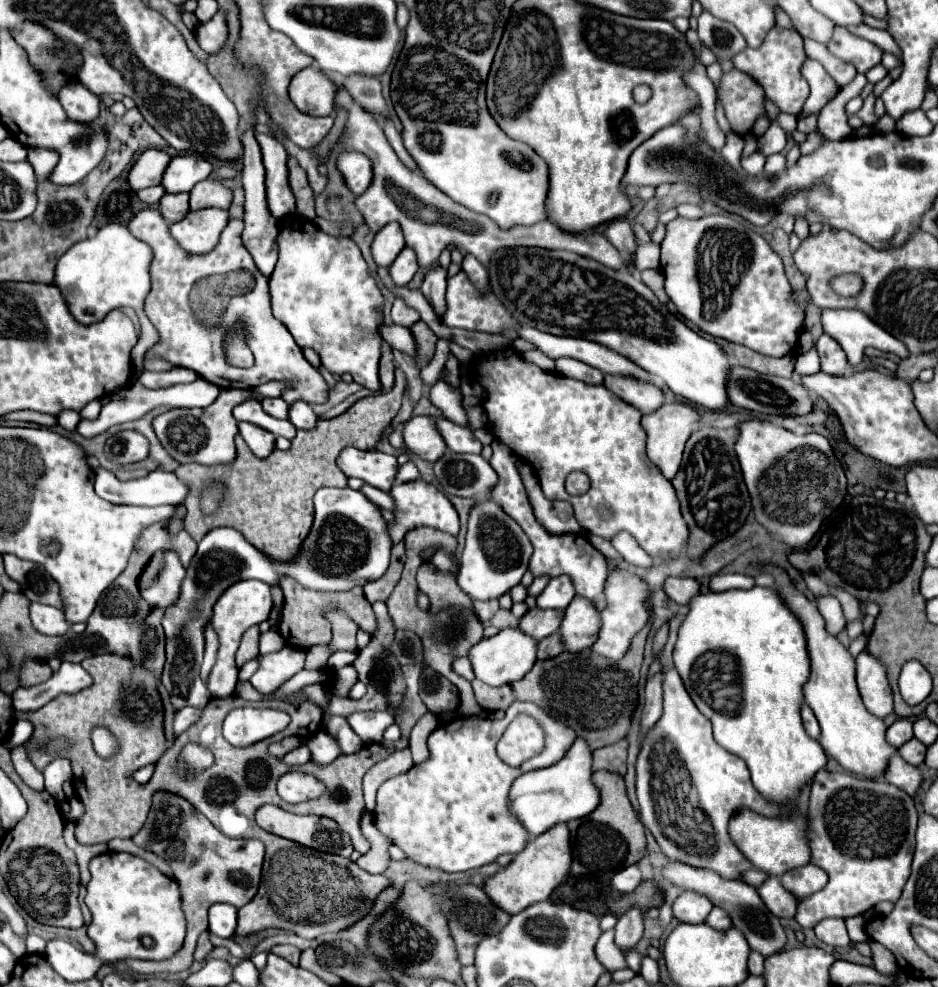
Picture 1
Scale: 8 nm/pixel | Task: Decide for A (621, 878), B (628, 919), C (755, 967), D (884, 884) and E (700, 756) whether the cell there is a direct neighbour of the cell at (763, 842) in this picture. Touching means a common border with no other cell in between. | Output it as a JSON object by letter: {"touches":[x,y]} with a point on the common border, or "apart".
{"A":"apart","B":"apart","C":"apart","D":{"touches":[806,839]},"E":{"touches":[732,841]}}

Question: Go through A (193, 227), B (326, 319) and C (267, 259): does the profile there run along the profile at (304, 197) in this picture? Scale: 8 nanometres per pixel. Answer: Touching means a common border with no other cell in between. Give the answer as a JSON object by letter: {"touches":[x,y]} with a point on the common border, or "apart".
{"A":"apart","B":{"touches":[304,215]},"C":"apart"}

